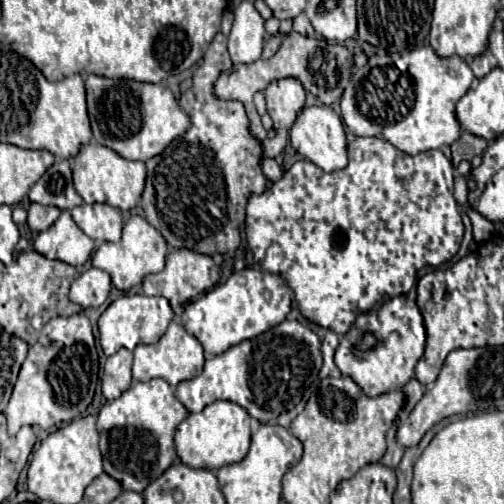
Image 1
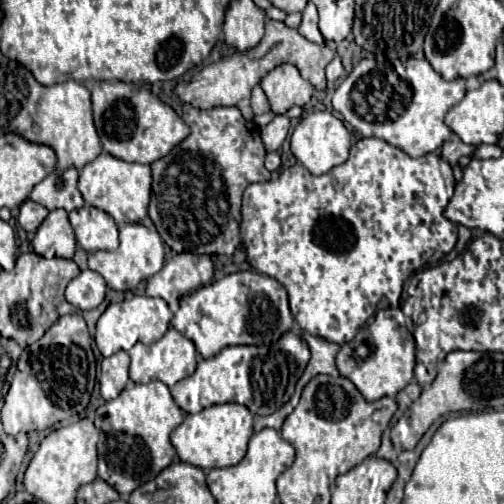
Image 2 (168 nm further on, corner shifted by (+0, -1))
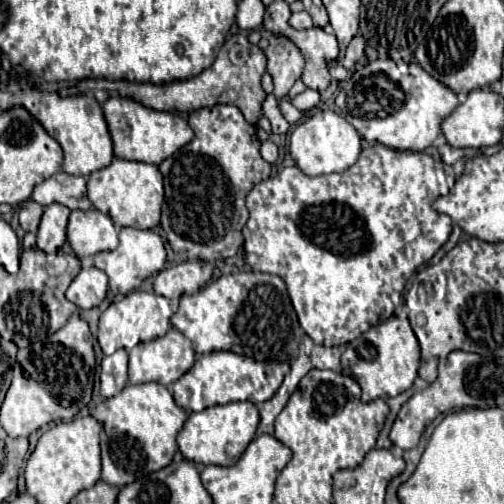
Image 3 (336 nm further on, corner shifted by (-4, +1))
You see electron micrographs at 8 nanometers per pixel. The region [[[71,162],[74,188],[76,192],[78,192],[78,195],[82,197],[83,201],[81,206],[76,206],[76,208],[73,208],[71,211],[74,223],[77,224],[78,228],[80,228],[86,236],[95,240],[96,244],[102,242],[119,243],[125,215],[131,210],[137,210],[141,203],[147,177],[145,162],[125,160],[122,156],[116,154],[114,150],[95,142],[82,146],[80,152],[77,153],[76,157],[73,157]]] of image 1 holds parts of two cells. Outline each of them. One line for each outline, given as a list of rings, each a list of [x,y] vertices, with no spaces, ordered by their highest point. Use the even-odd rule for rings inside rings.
[[[95,142],[82,146],[71,162],[74,188],[83,203],[109,204],[125,215],[139,208],[147,177],[145,162],[125,160],[114,150]]]
[[[83,203],[73,208],[71,216],[78,228],[95,240],[96,244],[119,243],[125,214],[117,208],[103,203]]]

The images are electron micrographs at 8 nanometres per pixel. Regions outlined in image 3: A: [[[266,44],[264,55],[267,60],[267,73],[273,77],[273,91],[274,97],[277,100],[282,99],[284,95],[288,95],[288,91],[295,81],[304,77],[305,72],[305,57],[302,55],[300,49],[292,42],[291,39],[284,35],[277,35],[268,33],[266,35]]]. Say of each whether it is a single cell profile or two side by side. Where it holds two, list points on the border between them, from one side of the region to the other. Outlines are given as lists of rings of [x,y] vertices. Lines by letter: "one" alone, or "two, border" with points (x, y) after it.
A: one

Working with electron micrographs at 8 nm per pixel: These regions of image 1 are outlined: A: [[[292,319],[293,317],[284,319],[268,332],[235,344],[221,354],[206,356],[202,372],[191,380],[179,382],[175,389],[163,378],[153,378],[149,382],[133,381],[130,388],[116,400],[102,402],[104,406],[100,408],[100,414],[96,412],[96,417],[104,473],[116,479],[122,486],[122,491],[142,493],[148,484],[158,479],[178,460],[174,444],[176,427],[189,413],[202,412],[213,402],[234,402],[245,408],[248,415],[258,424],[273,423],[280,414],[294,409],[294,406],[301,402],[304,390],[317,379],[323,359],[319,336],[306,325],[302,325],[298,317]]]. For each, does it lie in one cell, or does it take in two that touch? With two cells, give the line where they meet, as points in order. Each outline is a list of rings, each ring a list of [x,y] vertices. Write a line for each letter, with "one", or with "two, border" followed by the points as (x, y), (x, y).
A: two, border (174, 389), (175, 397), (188, 413)

